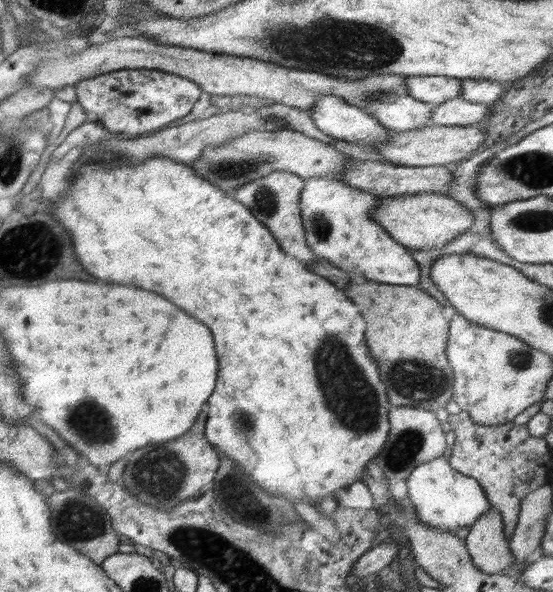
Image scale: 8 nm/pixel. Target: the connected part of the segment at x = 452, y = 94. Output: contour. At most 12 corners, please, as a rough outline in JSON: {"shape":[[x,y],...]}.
{"shape":[[406,77],[407,94],[438,105],[460,97],[462,79]]}

